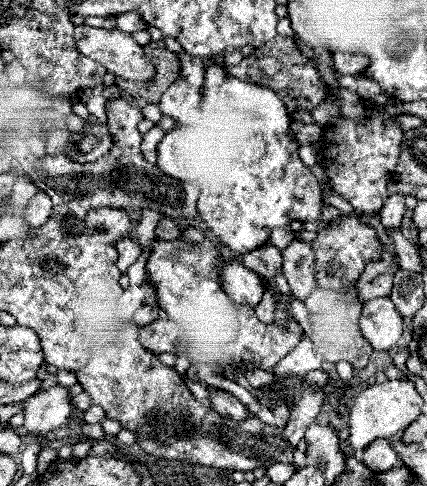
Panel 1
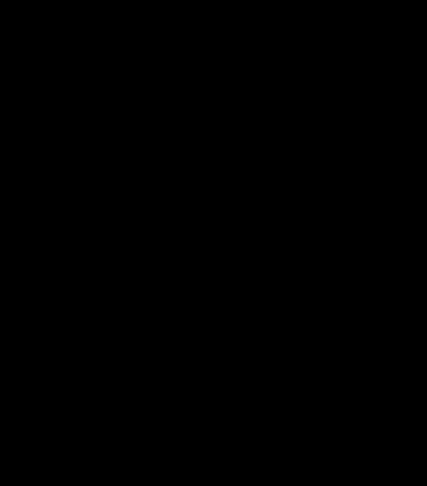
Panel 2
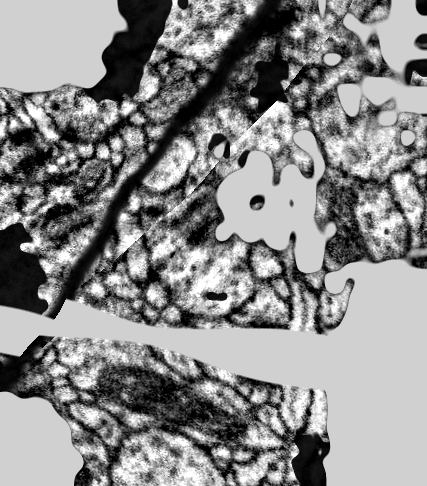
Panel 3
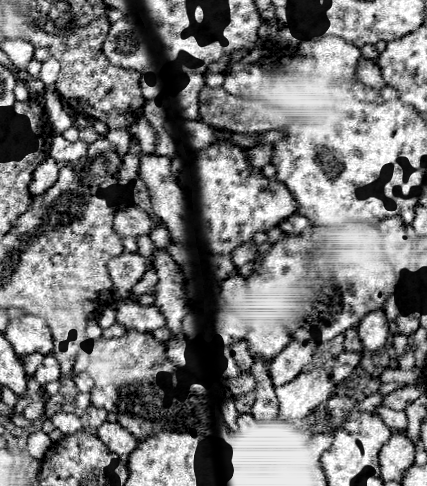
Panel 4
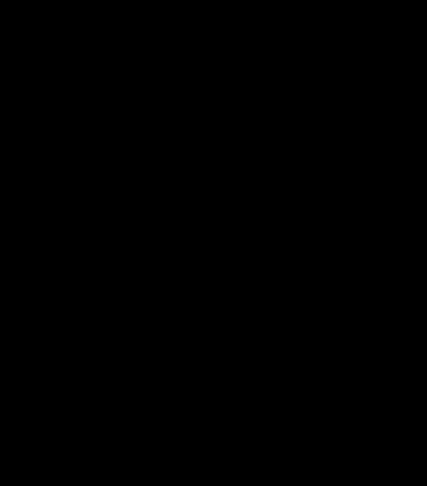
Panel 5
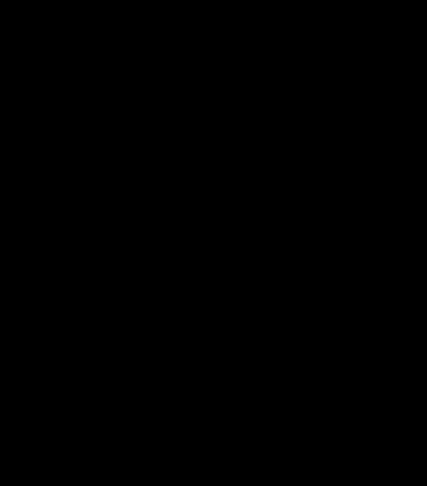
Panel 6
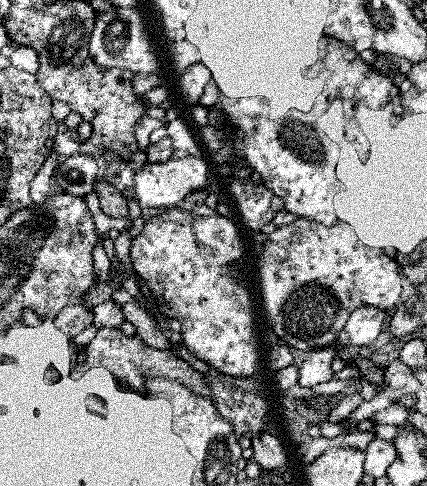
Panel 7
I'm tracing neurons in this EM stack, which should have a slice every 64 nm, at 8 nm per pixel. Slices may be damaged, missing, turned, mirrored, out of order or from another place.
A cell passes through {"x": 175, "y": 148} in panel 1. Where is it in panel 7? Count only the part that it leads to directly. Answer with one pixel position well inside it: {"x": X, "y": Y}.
{"x": 167, "y": 184}

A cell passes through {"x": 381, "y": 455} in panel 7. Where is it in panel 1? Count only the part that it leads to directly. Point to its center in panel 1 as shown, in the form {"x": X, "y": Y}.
{"x": 418, "y": 432}

